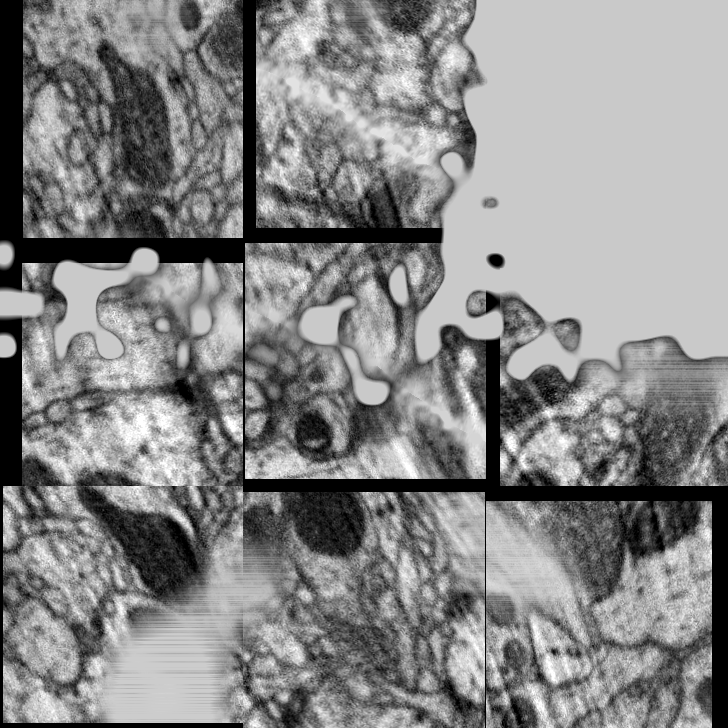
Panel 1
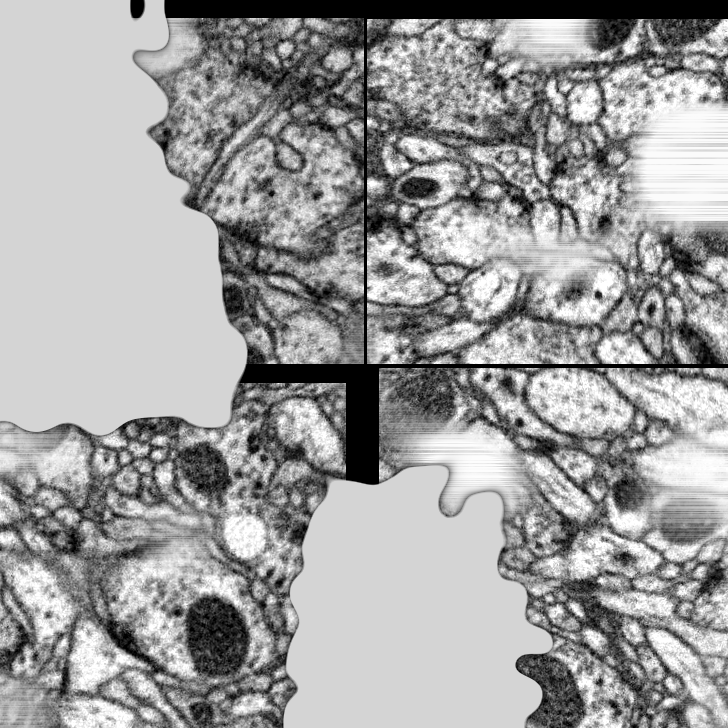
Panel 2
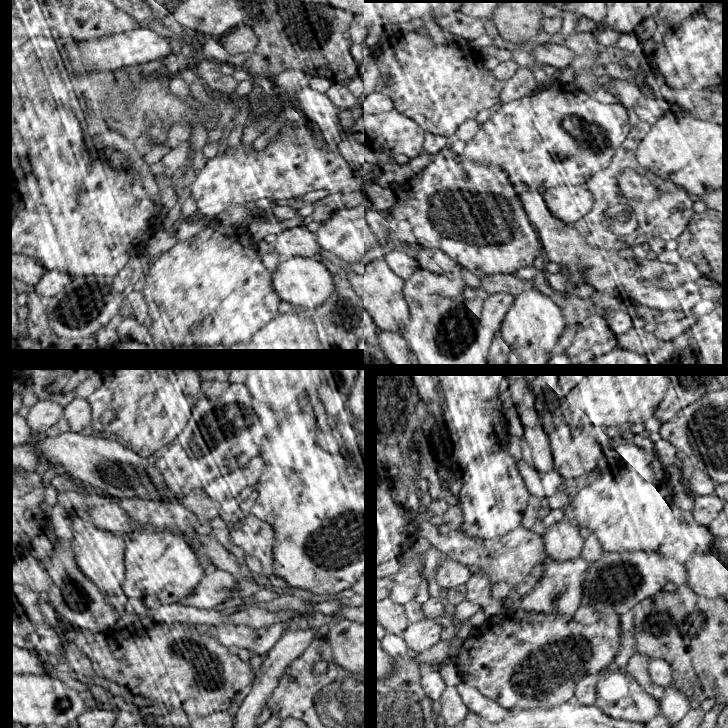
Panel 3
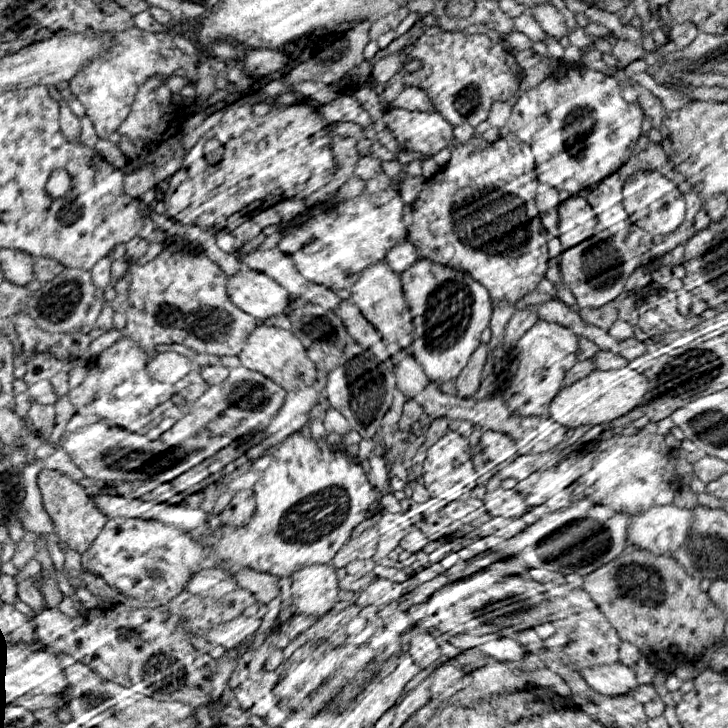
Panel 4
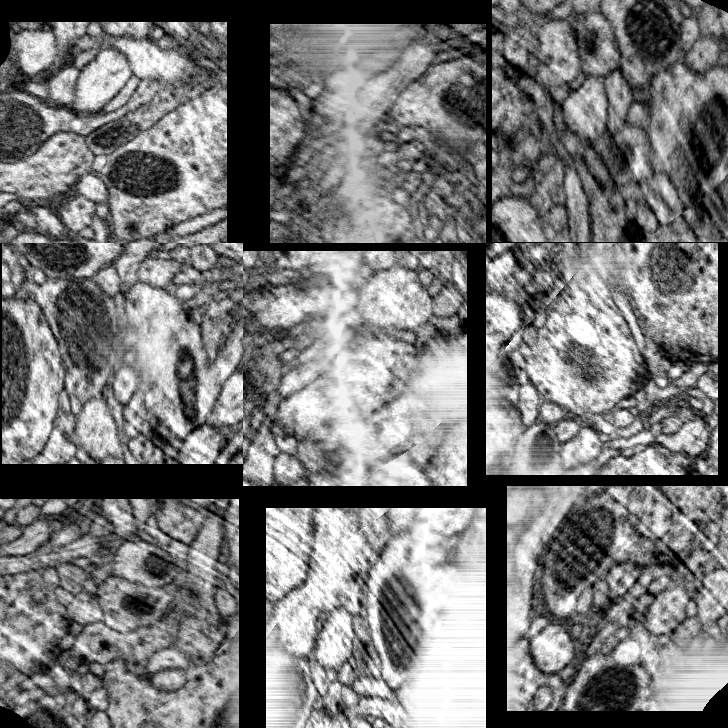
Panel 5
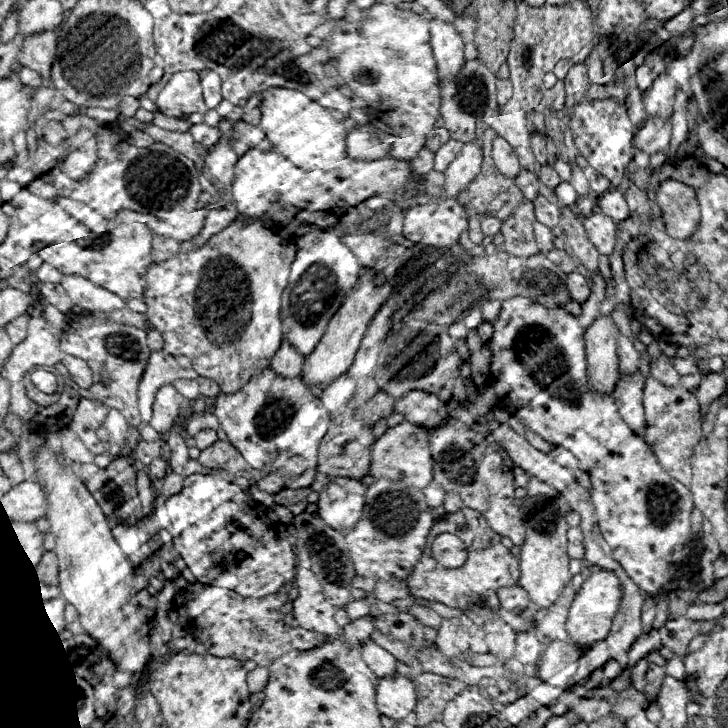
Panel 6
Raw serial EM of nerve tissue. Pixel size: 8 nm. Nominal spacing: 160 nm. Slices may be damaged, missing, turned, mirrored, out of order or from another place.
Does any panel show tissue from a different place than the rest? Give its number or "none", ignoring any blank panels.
1

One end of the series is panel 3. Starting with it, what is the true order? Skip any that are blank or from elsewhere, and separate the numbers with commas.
3, 4, 6, 2, 5

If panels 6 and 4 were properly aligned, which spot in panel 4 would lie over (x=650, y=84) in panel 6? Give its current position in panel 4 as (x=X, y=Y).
(x=473, y=685)

